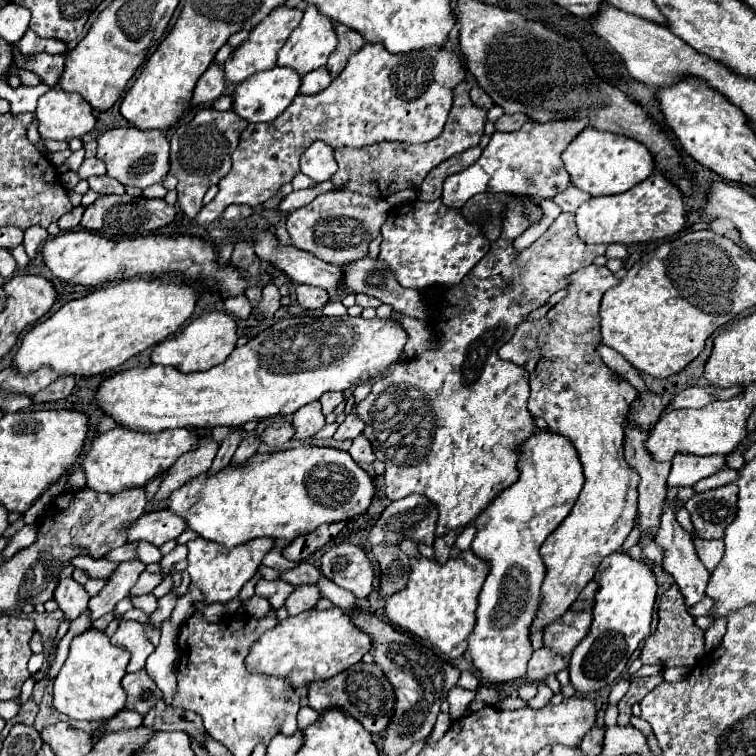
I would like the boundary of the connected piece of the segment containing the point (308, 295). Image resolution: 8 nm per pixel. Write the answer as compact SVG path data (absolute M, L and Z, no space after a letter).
M302 284L302 286L296 286L296 300L306 310L318 310L318 308L328 304L330 296L322 288L314 288L314 286L304 286Z

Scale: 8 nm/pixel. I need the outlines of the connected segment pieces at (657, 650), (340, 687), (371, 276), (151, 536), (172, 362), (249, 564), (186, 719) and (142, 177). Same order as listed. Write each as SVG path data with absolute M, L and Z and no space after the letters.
M672 586L666 590L660 598L658 606L658 626L656 632L650 634L644 642L644 648L640 652L640 662L642 664L658 664L662 668L672 668L672 666L694 666L700 656L704 656L704 630L700 630L694 624L694 618L688 614L684 598L680 596L680 590Z
M358 662L352 668L328 678L328 680L318 680L312 682L310 690L308 690L308 706L314 708L318 714L324 714L326 710L344 710L348 712L352 718L356 718L366 732L370 732L372 736L384 736L386 728L390 724L392 712L394 712L394 688L388 682L388 678L384 676L384 672L380 670L380 666L376 664L366 664L366 662Z
M364 256L352 264L344 264L342 268L342 286L354 294L368 294L368 296L374 296L378 300L382 300L384 304L390 304L396 312L404 312L406 316L412 316L412 318L420 318L420 320L426 320L428 318L428 308L420 296L418 290L412 290L412 288L402 288L400 282L396 280L396 276L392 272L388 272L388 266L384 262L380 262L378 258L370 258L370 256Z
M160 510L154 514L142 514L132 528L128 528L128 540L146 540L154 546L162 546L168 540L176 540L184 530L186 522L172 510Z
M206 312L200 318L196 318L194 322L190 322L182 332L178 332L176 336L156 344L156 348L150 354L152 364L164 364L164 366L172 366L184 374L188 372L200 372L200 370L210 370L212 366L224 362L232 350L236 348L236 320L232 316L228 316L226 312Z
M196 538L188 544L188 574L192 580L192 586L200 588L206 604L212 602L228 602L234 596L238 596L240 588L256 574L258 566L262 564L262 558L276 546L276 540L252 540L252 544L240 544L240 548L224 548L222 544Z
M160 700L144 716L144 724L152 726L156 730L182 730L182 732L194 736L198 742L204 740L204 724L202 724L200 716L196 716L190 710L174 708L170 704L166 704L164 700Z
M112 128L102 132L98 138L98 152L96 158L100 158L106 164L106 174L114 180L118 180L124 186L136 186L146 188L150 184L162 182L170 170L170 142L160 130L136 130L136 128Z

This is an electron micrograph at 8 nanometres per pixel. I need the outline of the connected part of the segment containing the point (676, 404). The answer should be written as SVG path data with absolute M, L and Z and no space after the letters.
M686 388L672 400L670 408L704 408L716 400L718 398L712 396L706 388Z

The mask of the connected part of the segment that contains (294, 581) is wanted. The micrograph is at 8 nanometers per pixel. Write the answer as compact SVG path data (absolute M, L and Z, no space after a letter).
M300 562L294 570L282 572L282 580L288 580L292 586L302 586L302 584L318 584L322 572L314 568L312 564Z

